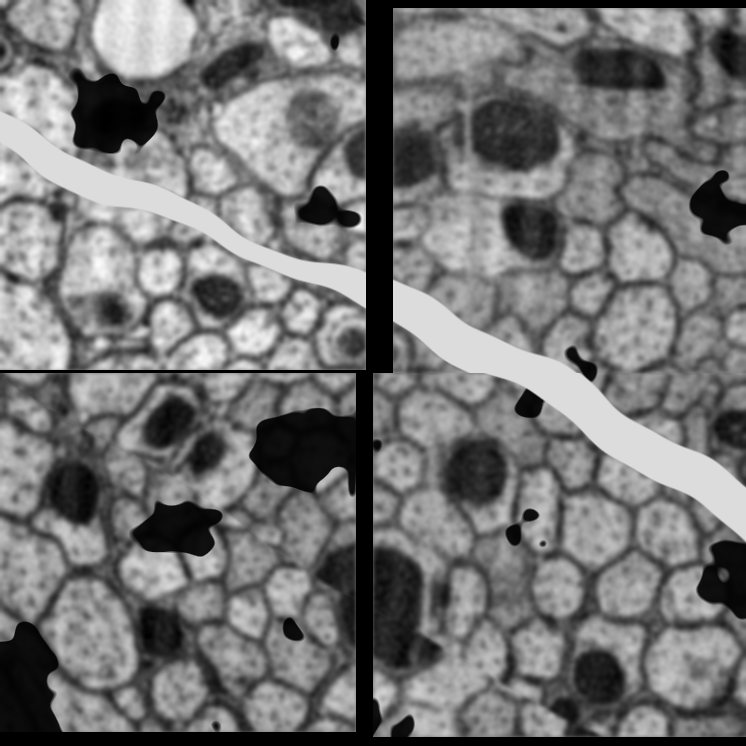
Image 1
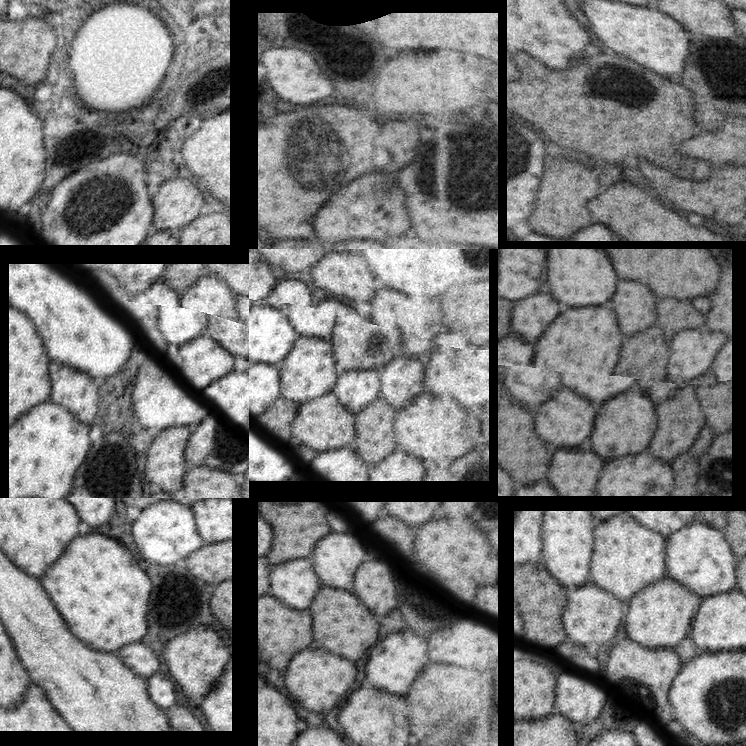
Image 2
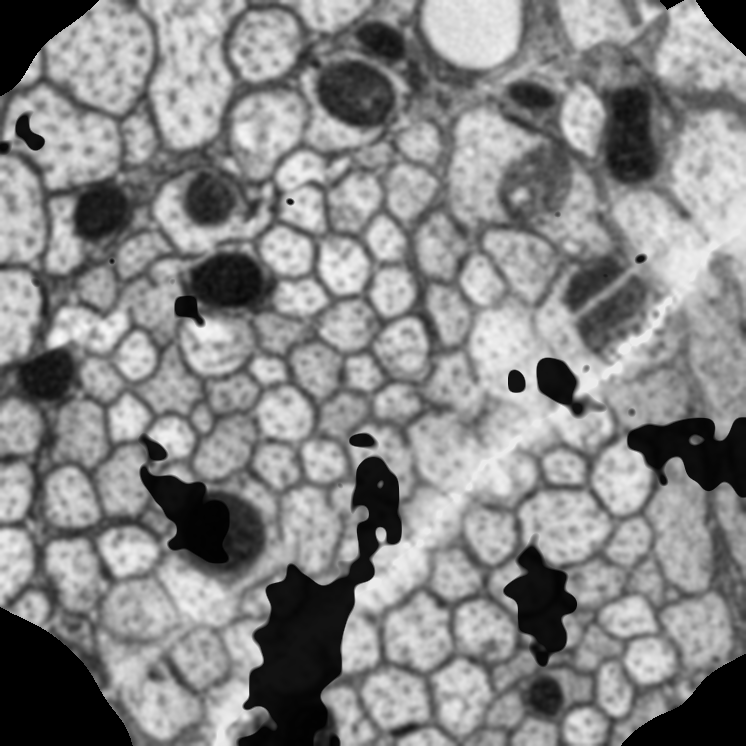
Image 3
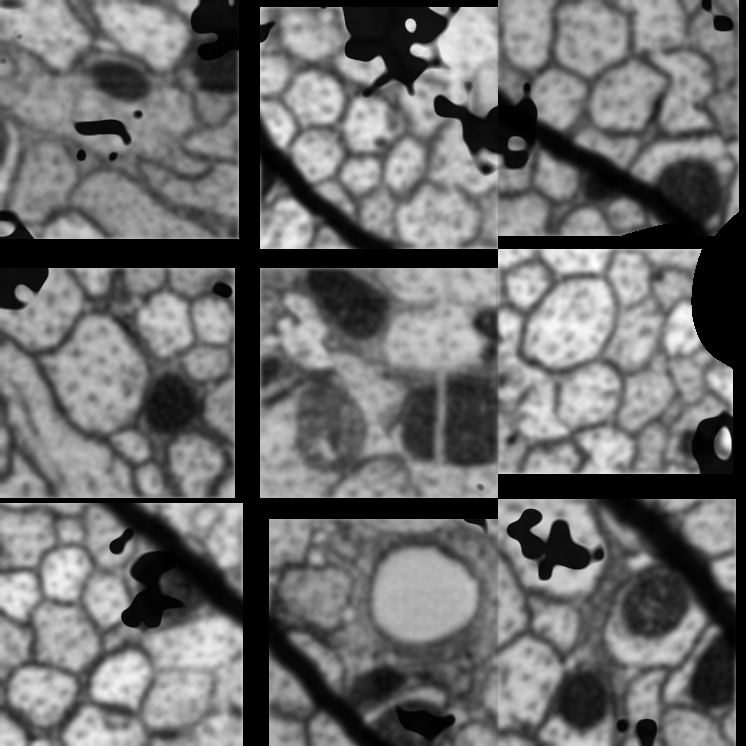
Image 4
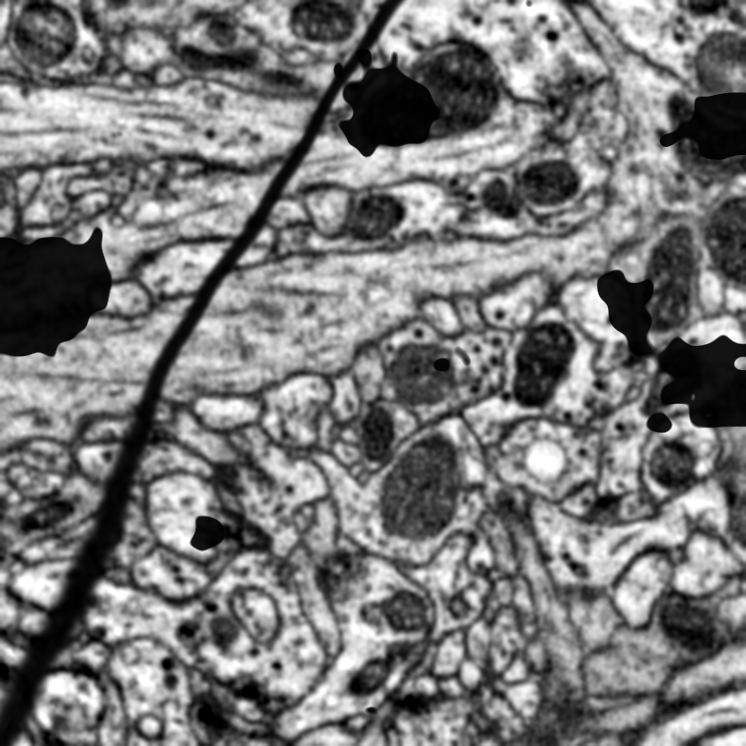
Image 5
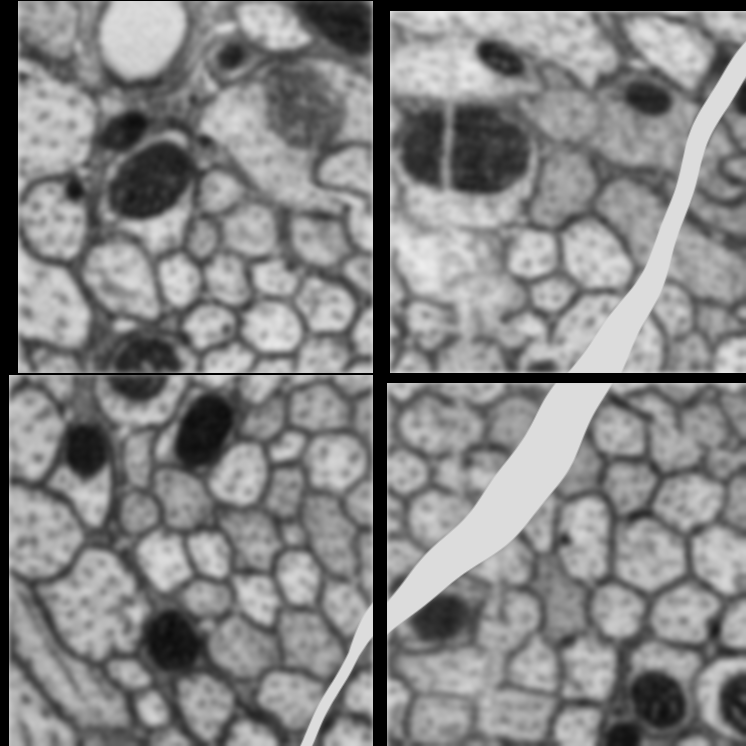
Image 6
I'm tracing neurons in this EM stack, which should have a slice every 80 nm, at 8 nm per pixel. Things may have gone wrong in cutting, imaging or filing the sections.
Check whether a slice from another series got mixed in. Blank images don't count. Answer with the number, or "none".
5

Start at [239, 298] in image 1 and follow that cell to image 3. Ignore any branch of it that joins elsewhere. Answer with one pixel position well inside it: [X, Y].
[349, 203]

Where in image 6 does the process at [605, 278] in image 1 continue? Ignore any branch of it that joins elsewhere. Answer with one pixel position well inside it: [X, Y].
[551, 296]

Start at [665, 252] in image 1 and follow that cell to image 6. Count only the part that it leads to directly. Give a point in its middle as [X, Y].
[595, 256]

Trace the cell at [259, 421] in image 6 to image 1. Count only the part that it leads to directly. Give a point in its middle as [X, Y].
[256, 407]

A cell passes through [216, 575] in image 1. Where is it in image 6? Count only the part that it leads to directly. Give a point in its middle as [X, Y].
[209, 552]

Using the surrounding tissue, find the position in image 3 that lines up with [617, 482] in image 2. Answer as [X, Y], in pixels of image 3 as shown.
[476, 619]

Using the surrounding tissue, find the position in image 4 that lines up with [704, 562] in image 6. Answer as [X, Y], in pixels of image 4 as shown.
[643, 38]

